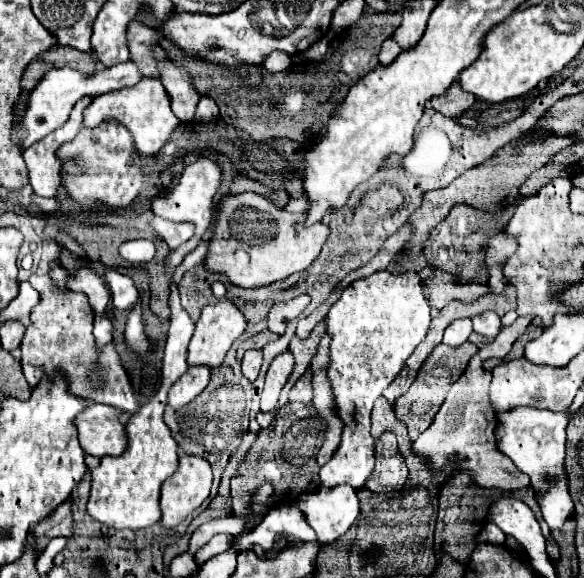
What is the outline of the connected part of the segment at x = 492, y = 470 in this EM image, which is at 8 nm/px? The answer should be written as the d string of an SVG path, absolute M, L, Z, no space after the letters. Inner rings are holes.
M520 316L514 324L504 326L500 330L500 334L496 336L494 342L490 342L488 346L480 348L468 362L468 368L464 370L464 374L460 376L460 380L456 384L452 384L452 388L446 394L444 404L440 406L438 414L434 416L432 424L424 430L424 434L414 442L414 450L420 456L426 456L430 466L434 470L442 470L444 464L452 458L458 456L460 462L454 468L454 474L468 470L472 480L482 486L482 488L500 488L500 490L520 490L530 486L528 476L524 476L520 470L514 468L512 460L508 460L508 456L504 456L498 446L496 446L496 438L494 438L494 428L496 428L496 414L492 410L492 402L490 402L490 394L488 394L488 384L490 384L490 372L486 372L482 368L484 360L488 358L504 358L510 348L512 342L524 334L524 330L528 328L528 324L532 322L532 316Z

